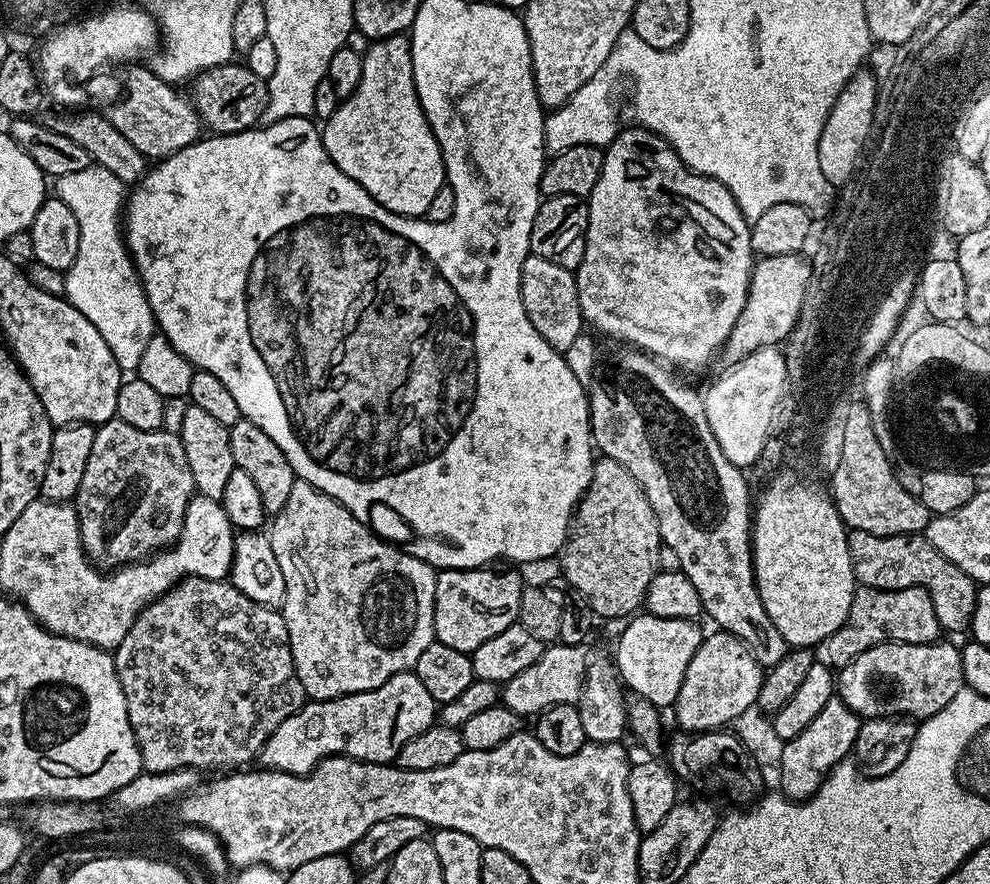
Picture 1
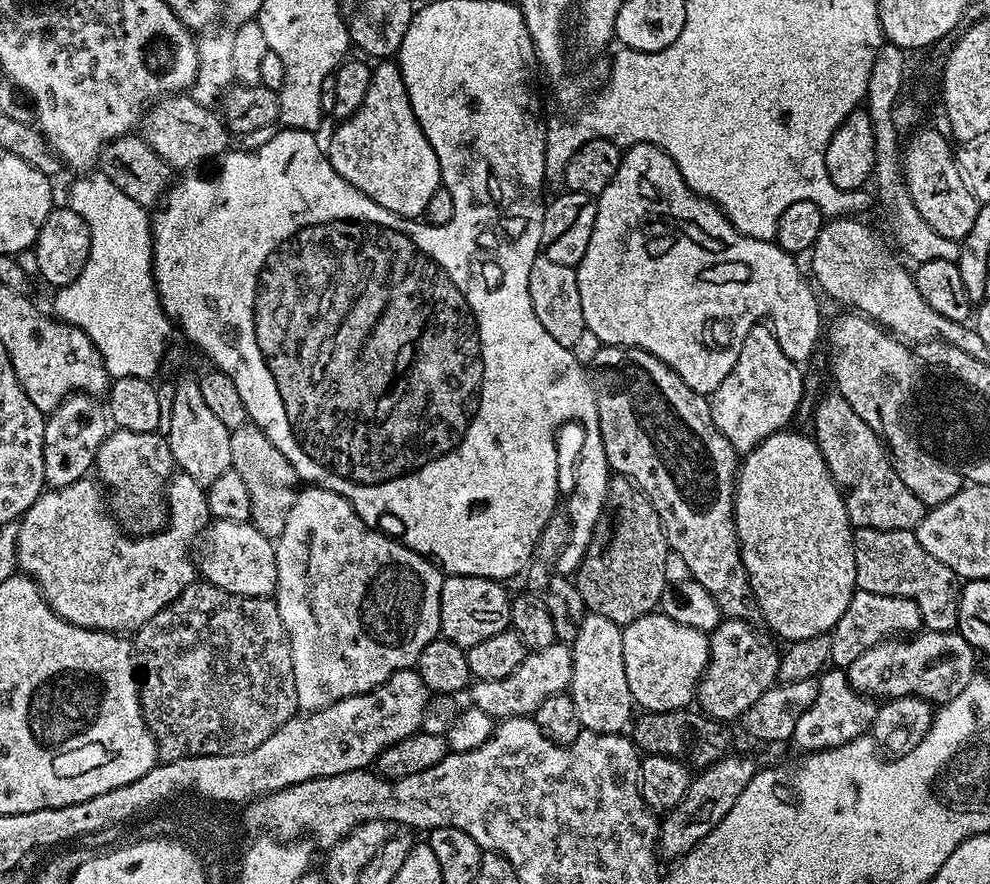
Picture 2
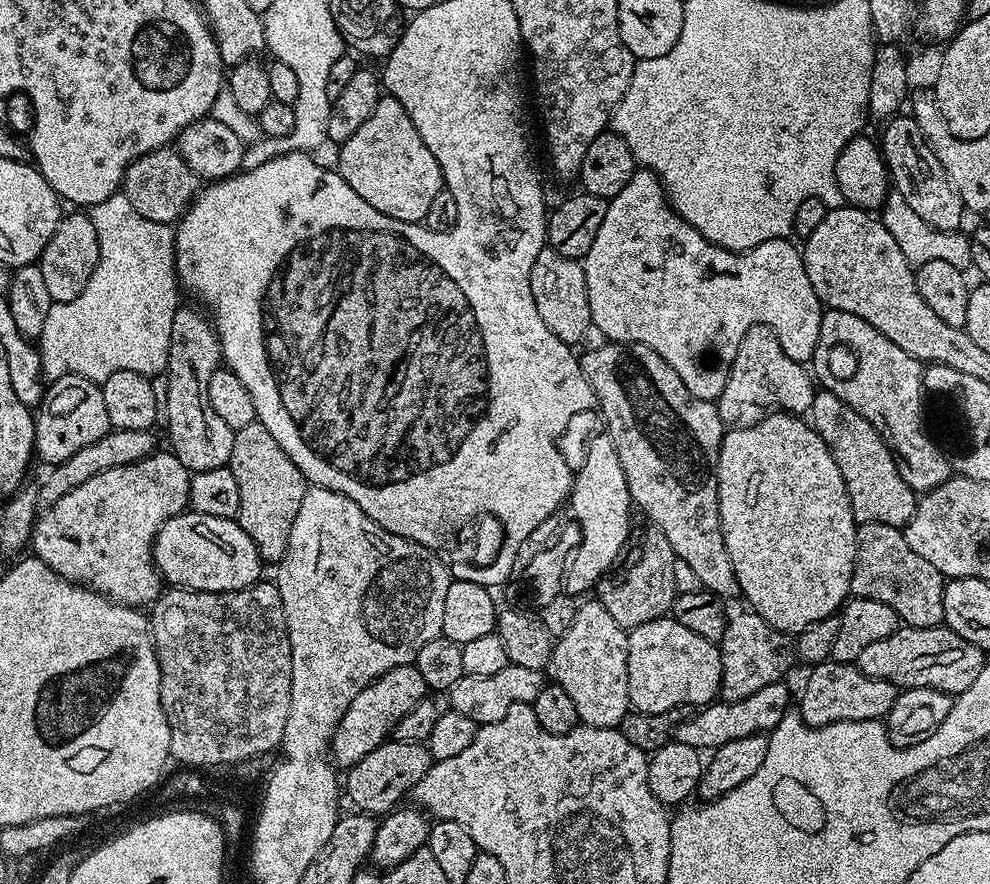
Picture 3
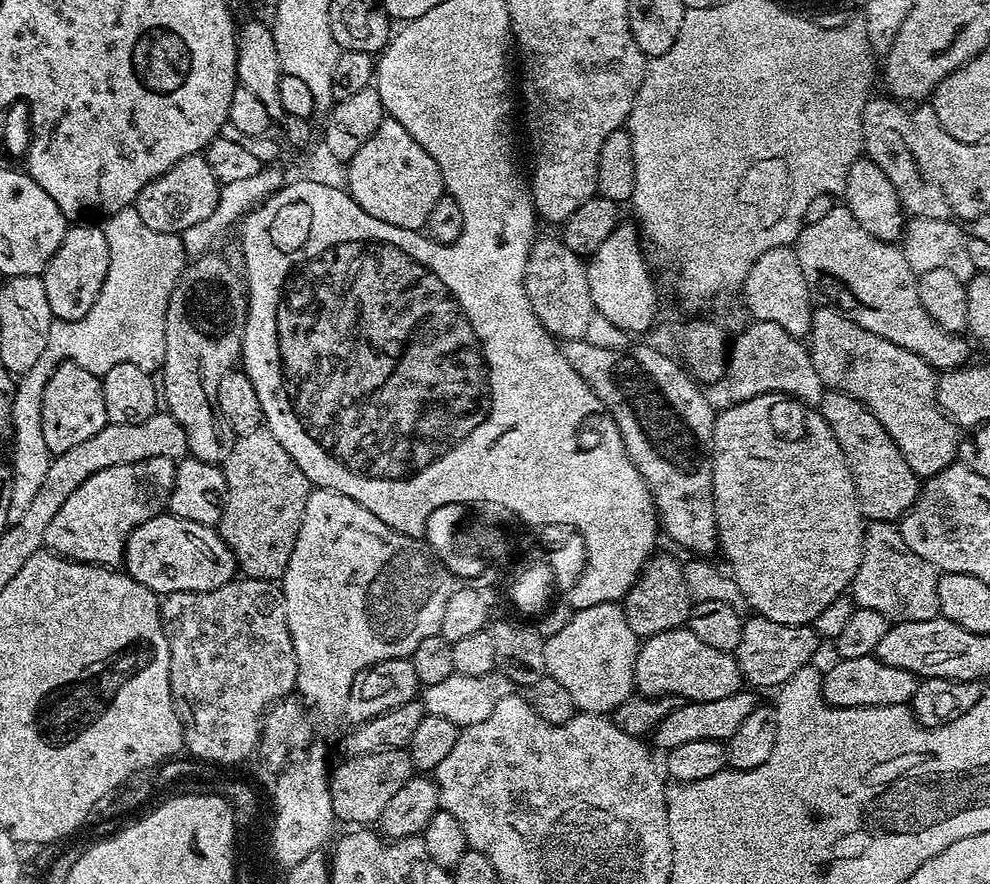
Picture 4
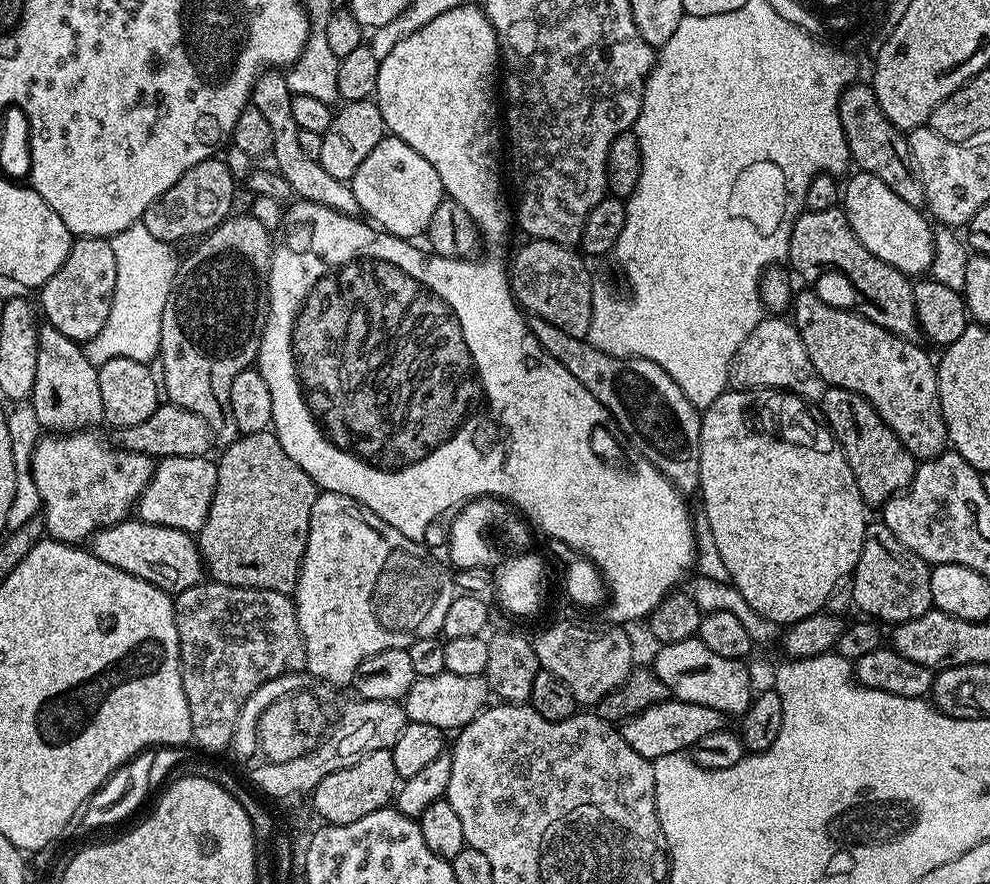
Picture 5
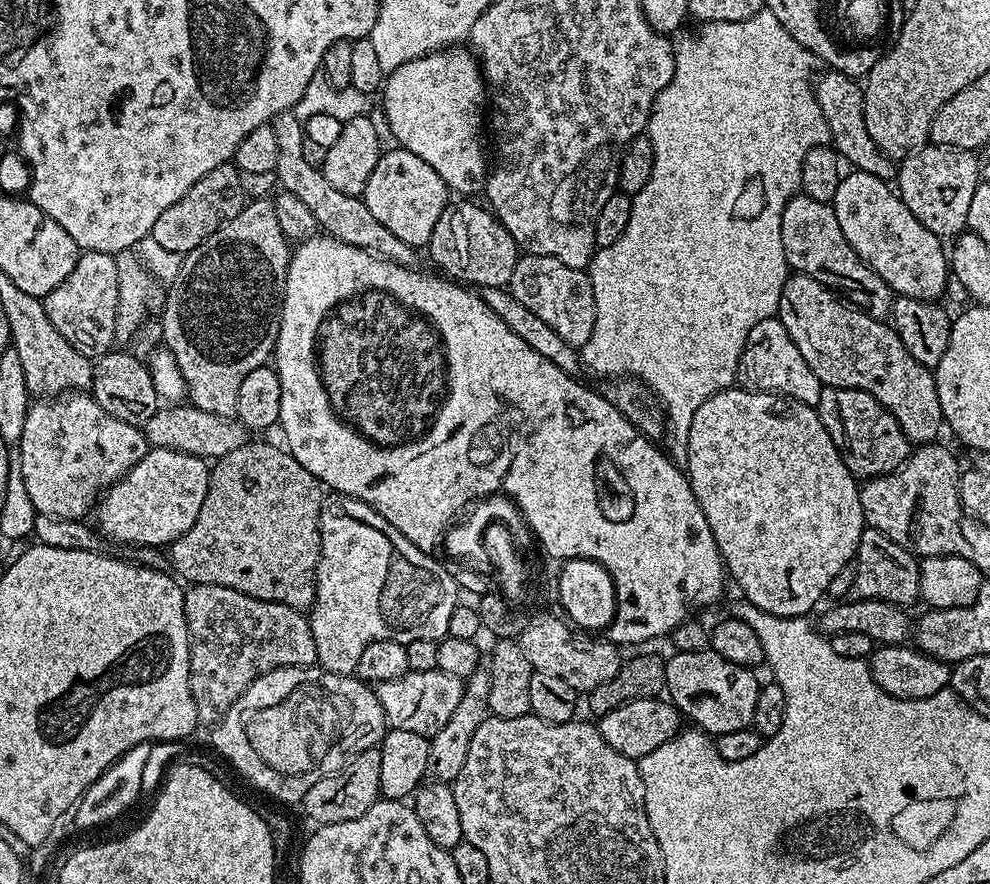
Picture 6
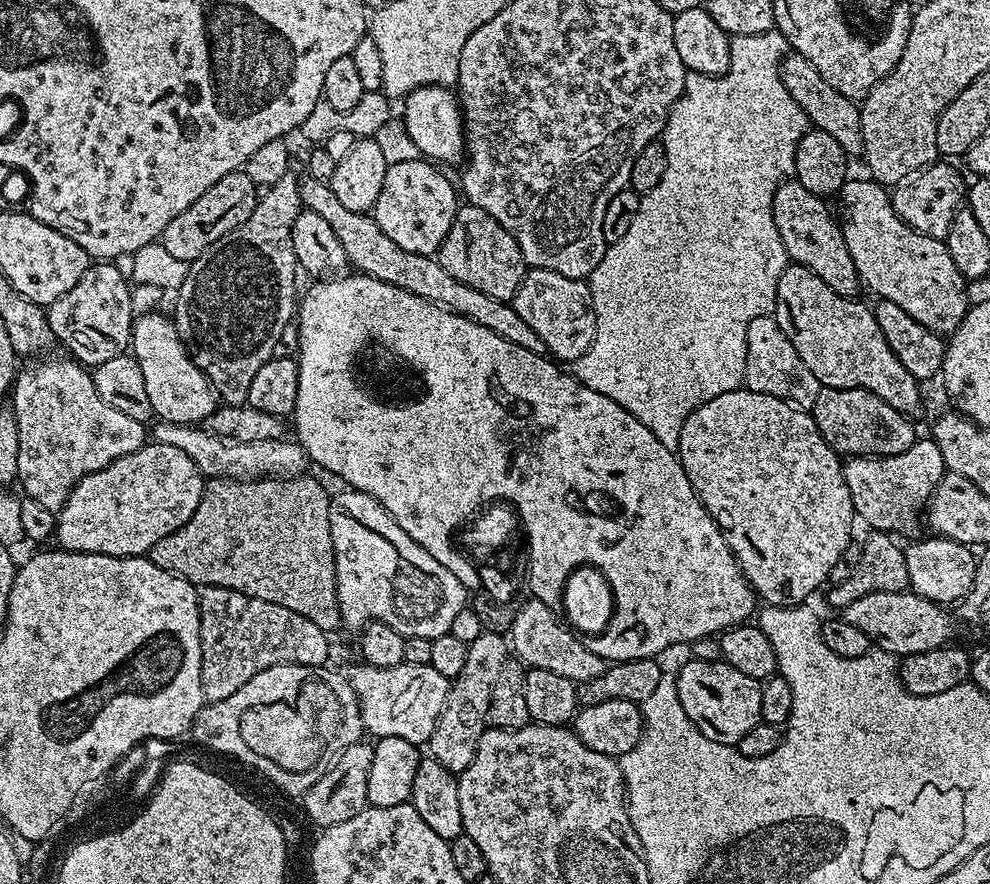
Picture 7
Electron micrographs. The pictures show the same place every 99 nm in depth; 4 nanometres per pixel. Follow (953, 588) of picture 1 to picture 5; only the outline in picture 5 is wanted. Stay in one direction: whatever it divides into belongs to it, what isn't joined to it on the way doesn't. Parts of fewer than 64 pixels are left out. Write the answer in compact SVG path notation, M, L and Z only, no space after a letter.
M882 522L869 523L862 542L862 554L850 577L852 603L864 611L861 613L865 617L876 622L885 620L888 626L922 618L922 614L934 608L930 594L931 573L928 561L914 554L914 550L902 546L902 542L898 542Z

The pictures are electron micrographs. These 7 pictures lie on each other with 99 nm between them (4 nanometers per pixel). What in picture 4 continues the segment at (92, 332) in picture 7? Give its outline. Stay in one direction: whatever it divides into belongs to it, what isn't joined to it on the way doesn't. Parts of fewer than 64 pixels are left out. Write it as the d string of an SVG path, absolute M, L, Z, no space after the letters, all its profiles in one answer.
M84 222L68 227L58 250L54 250L54 258L50 258L42 273L46 299L50 302L53 317L58 320L77 320L88 313L102 290L110 265L110 246L103 227L99 223L80 223Z

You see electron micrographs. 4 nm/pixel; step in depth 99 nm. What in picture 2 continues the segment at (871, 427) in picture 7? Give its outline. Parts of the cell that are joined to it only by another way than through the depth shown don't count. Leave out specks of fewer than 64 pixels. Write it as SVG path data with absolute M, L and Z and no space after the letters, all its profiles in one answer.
M838 394L831 395L816 408L814 439L832 480L840 487L853 529L873 528L883 532L916 529L922 522L926 505L906 490L902 478L898 478L894 470L883 440L870 430L870 426L866 426L866 422L862 422L862 418L858 418L858 414L854 414L854 406Z

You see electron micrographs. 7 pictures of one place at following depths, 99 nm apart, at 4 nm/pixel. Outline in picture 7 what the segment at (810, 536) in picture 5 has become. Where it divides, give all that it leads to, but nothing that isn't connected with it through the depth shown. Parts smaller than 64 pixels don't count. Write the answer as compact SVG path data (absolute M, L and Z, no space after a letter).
M741 386L735 388L733 392L718 394L718 398L710 398L710 402L698 406L698 410L694 410L690 414L690 418L686 418L680 435L678 455L686 478L690 478L690 486L696 491L696 497L702 502L702 506L708 511L712 521L719 526L720 533L724 535L730 550L736 556L740 572L748 579L749 586L756 591L757 597L764 604L774 606L802 604L809 599L807 596L811 592L825 587L830 570L834 570L834 562L838 562L838 558L842 558L846 546L853 543L854 513L850 502L850 490L846 490L846 478L841 457L837 456L835 450L828 445L826 438L822 438L811 411L789 404L787 400L780 400L776 396L751 392L747 386Z

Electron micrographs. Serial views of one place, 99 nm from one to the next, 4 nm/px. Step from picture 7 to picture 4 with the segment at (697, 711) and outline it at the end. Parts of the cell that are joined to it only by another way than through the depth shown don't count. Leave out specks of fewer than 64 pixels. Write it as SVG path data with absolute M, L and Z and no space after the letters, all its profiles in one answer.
M686 626L647 637L636 653L634 678L634 688L639 695L679 696L684 702L714 702L714 698L726 698L742 688L735 655L706 646L706 642Z

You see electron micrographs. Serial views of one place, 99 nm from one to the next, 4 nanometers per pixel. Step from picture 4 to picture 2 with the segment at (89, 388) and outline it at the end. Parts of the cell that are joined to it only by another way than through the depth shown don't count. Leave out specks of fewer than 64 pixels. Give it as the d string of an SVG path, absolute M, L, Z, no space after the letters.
M73 392L64 397L52 412L47 413L44 421L44 483L48 488L70 486L85 479L93 471L98 446L107 438L110 421L105 405L97 397L87 396L84 392Z

